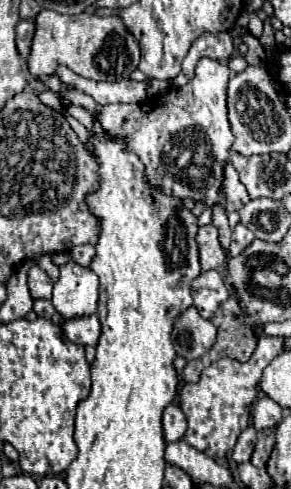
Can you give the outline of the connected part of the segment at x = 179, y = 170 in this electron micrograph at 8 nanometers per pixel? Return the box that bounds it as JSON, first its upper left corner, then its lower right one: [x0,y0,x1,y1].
[63,57,233,207]

